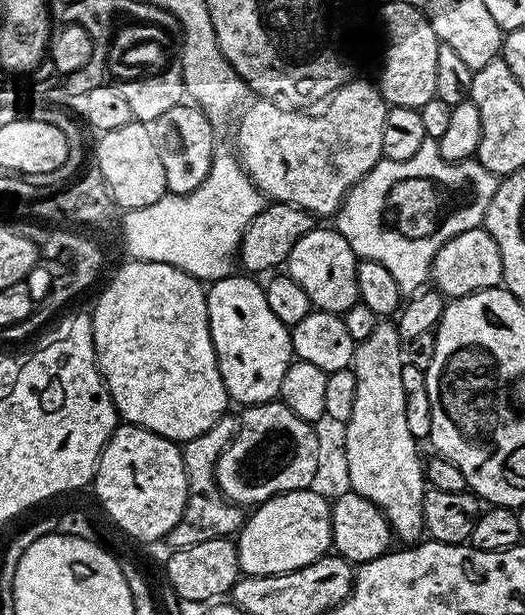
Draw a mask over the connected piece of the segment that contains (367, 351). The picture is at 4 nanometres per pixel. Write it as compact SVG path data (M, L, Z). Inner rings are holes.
M381 323L373 331L373 335L369 335L369 339L358 342L355 347L355 359L353 362L353 368L355 370L355 378L357 379L357 399L353 399L353 415L345 423L347 429L343 433L343 457L347 460L347 481L349 484L350 492L361 495L365 499L369 499L376 507L383 511L383 514L387 516L387 521L391 525L391 532L396 538L399 537L400 542L403 543L415 543L424 536L425 530L423 527L423 494L425 492L425 465L421 460L419 462L419 449L417 446L417 438L409 431L409 426L405 423L405 387L401 387L401 371L405 364L405 349L401 344L401 338L399 336L399 330L394 324Z

